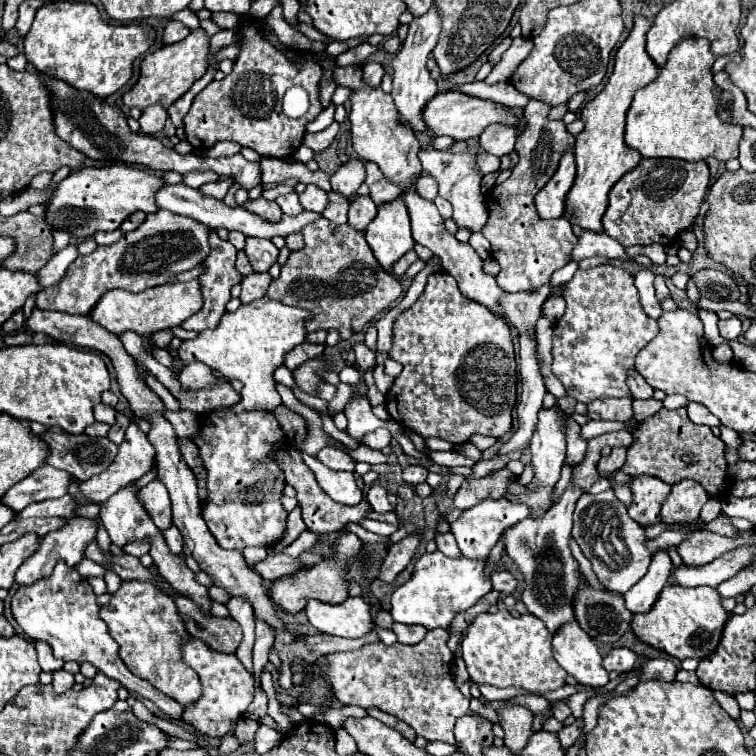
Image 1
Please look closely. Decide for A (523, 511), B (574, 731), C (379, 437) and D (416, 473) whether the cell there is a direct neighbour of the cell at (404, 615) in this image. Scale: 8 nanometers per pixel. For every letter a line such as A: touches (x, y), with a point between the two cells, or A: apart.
A: touches (474, 559)
B: apart
C: apart
D: apart

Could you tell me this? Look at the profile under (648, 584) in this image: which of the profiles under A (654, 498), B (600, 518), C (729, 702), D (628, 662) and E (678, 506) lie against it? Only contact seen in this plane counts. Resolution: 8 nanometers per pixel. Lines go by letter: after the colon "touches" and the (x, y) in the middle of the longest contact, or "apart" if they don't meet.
A: apart
B: touches (642, 577)
C: apart
D: apart
E: apart

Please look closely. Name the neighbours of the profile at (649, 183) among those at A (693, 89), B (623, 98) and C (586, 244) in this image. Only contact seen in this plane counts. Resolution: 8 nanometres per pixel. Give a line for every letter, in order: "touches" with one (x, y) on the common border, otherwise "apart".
A: touches (674, 158)
B: touches (611, 188)
C: touches (613, 238)

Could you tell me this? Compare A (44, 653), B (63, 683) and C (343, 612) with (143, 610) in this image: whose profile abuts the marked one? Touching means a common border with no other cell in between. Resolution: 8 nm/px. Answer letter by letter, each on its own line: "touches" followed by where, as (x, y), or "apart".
A: apart
B: apart
C: apart

